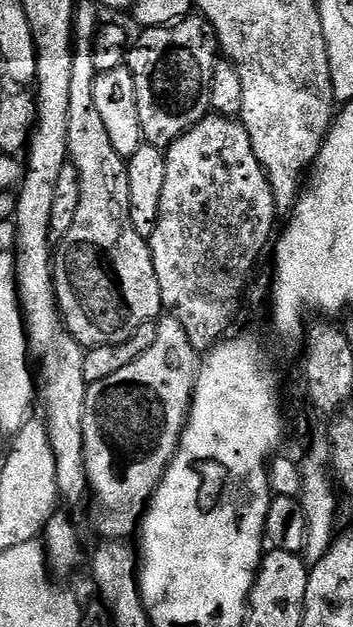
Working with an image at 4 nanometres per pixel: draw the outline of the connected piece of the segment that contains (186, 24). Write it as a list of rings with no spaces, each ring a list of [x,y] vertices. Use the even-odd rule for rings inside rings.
[[[186,16],[172,26],[142,29],[127,59],[135,80],[141,137],[163,151],[211,113],[211,82],[219,61],[219,43],[211,23],[203,16],[193,17]]]

